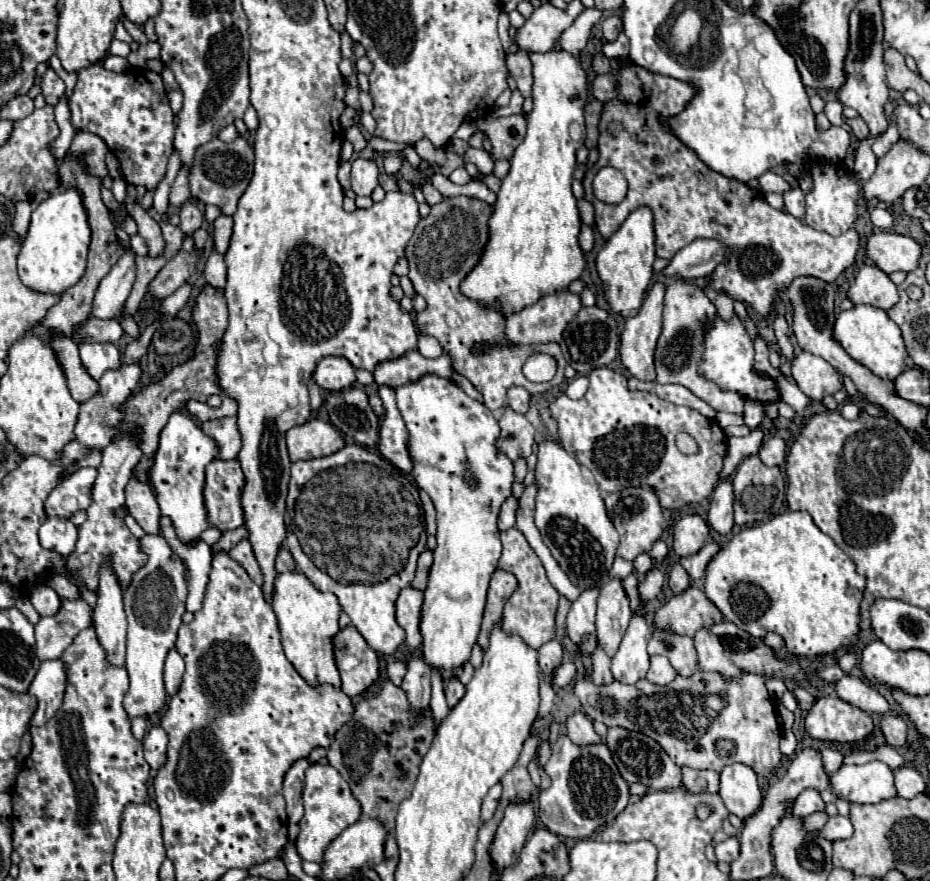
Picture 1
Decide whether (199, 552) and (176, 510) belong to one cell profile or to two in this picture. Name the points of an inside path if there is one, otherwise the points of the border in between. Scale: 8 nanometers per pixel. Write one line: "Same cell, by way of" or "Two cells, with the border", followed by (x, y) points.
Two cells, with the border (160, 516), (169, 517), (173, 530), (175, 531), (177, 538), (180, 539), (182, 543), (195, 543), (198, 542), (200, 539)

